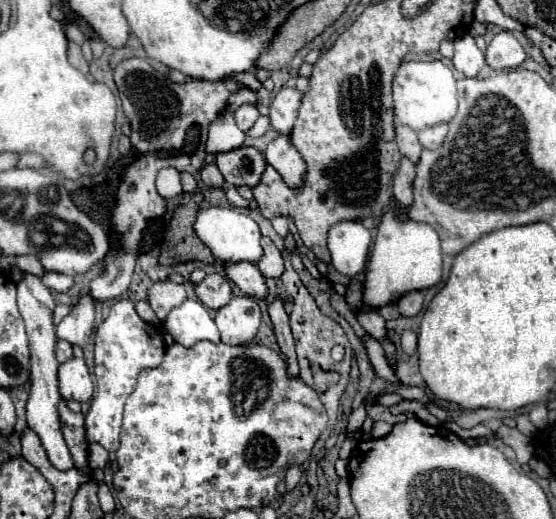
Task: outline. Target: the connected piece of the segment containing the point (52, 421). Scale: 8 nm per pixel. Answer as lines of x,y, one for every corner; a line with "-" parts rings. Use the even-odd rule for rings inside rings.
24,272
22,280
16,282
16,286
18,286
18,308
26,322
26,334
28,334
28,342
30,342
30,394
28,394
28,404
26,404
28,428
40,436
42,446
44,446
50,462
54,464
54,468
70,470
70,468
74,468
74,460
68,452
68,446
66,446
62,434
60,434
60,418
58,418
58,410
56,410
56,406
60,402
58,378
56,378
60,364
54,356
56,334
54,334
54,324
52,324
52,312
54,312
56,304
52,300
50,290
34,274

